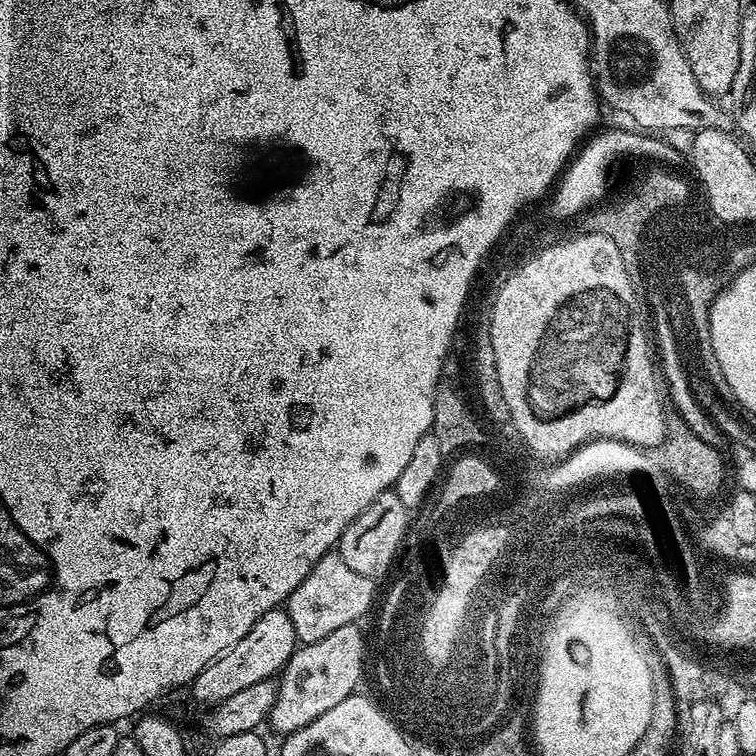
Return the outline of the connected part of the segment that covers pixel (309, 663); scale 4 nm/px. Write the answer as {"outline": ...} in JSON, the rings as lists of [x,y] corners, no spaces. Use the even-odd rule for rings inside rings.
{"outline":[[[347,624],[318,642],[297,647],[278,676],[276,701],[267,719],[274,731],[287,734],[297,732],[302,726],[310,726],[318,714],[326,714],[326,710],[338,706],[338,702],[359,689],[356,687],[364,672],[364,636],[358,629],[356,624]]]}

